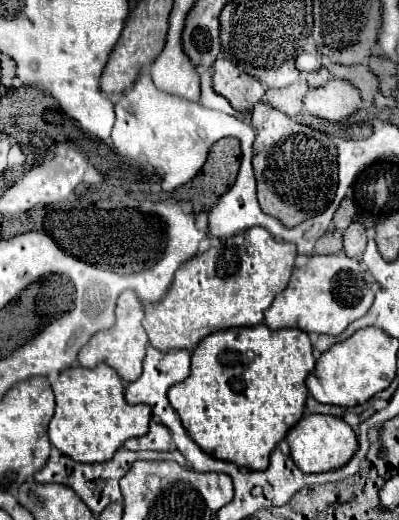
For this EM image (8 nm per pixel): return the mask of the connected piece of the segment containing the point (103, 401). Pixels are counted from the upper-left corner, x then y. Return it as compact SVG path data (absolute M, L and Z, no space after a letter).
M71 366L63 370L53 384L57 398L55 416L49 424L51 444L77 462L107 462L133 436L143 436L149 430L151 408L147 404L129 406L123 398L123 380L111 366L95 368Z

